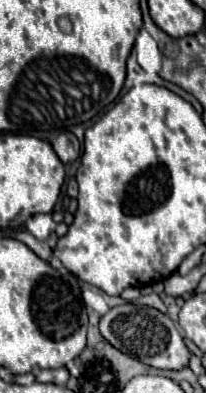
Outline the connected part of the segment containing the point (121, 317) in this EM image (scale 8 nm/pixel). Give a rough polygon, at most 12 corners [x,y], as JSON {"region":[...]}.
{"region":[[137,303],[109,309],[101,335],[157,369],[183,369],[173,321]]}

